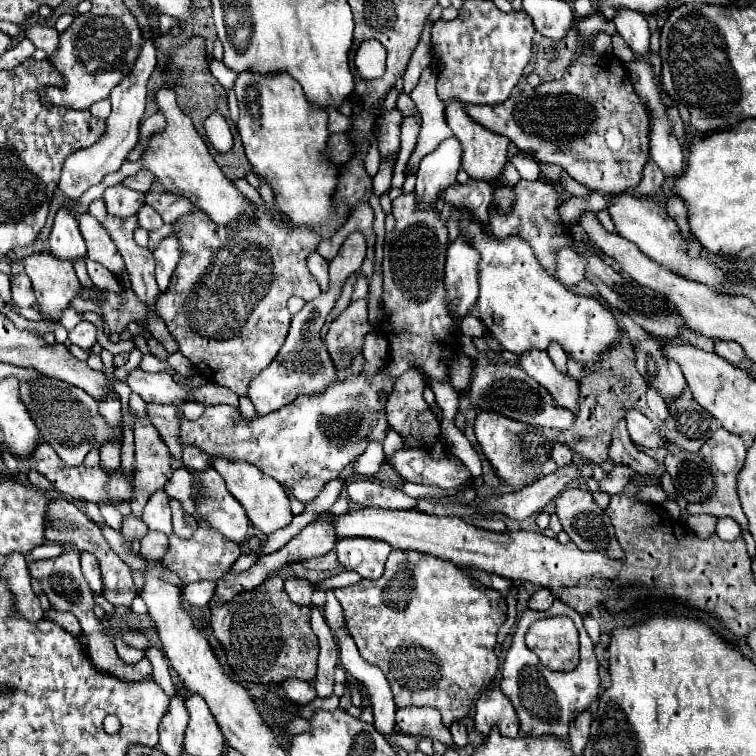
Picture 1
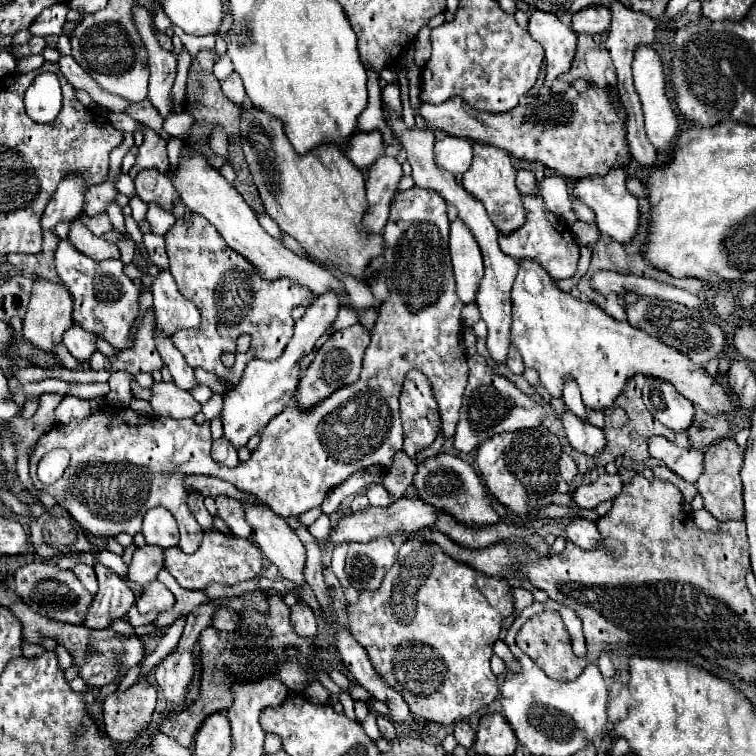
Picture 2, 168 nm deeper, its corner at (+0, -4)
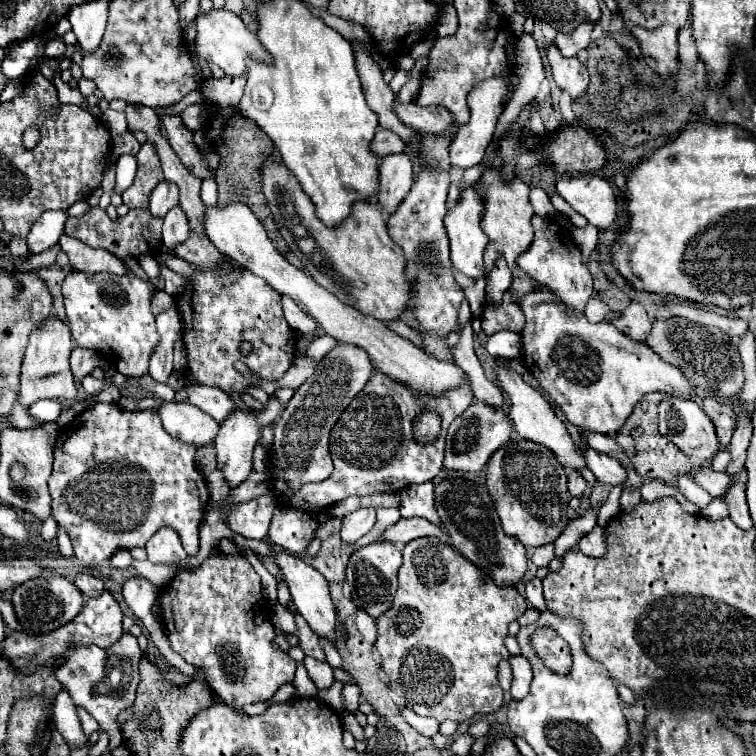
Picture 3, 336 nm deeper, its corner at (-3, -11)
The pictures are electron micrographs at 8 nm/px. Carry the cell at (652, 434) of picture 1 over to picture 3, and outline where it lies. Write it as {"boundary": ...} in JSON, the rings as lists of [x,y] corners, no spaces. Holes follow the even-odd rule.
{"boundary":[[[712,469],[698,471],[694,475],[694,481],[700,487],[704,487],[712,497],[724,497],[728,493],[728,489],[732,487],[732,483],[734,483],[732,475],[728,475],[728,473],[716,473]]]}

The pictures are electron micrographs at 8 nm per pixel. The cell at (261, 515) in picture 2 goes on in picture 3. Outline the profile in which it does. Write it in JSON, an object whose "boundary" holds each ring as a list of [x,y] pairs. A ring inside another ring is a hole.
{"boundary":[[[288,551],[276,553],[274,559],[276,559],[278,567],[282,569],[282,575],[290,587],[290,593],[292,593],[292,603],[296,605],[298,613],[306,619],[306,623],[310,625],[310,629],[318,637],[326,639],[328,643],[332,643],[336,647],[336,609],[334,609],[330,589],[328,589],[328,581],[324,579],[324,575],[318,573],[312,565],[304,563],[302,559],[292,557]]]}

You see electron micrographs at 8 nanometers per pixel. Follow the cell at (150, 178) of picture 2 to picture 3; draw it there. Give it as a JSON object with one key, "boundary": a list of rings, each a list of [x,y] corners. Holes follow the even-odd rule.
{"boundary":[[[176,205],[168,215],[164,217],[164,227],[162,227],[162,245],[166,251],[172,251],[176,245],[184,243],[188,239],[188,219],[184,219],[184,211]]]}

